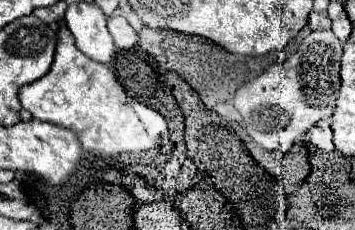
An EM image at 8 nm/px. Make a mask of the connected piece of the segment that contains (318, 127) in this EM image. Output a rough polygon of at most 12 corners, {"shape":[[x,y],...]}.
{"shape":[[328,121],[310,129],[310,141],[322,151],[334,151]]}

